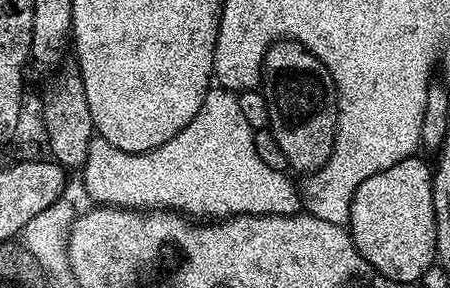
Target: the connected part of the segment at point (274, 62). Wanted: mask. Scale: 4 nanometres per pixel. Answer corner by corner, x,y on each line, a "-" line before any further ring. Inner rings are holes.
284,40
274,42
261,60
263,66
263,83
261,89
271,113
271,135
281,144
281,152
285,152
285,160
293,171
314,172
321,169
329,160
335,147
337,132
337,116
339,115
339,97
335,94
335,84
327,70
327,65
314,52
305,49
299,42

